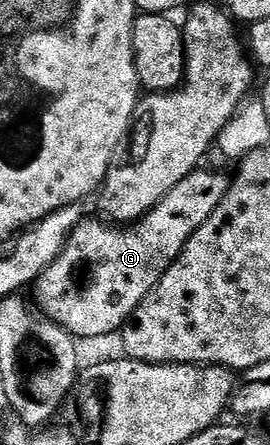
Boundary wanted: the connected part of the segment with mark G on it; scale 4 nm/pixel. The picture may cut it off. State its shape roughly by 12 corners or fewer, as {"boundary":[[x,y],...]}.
{"boundary":[[198,168],[132,224],[82,217],[37,277],[77,340],[116,335],[230,179]]}

